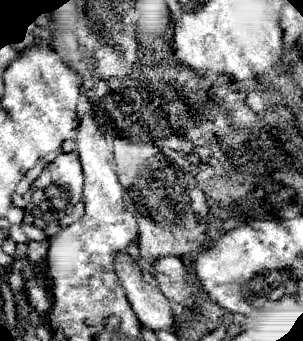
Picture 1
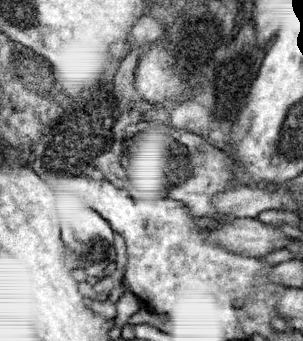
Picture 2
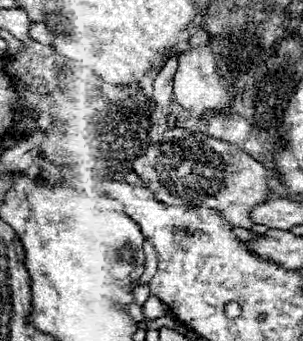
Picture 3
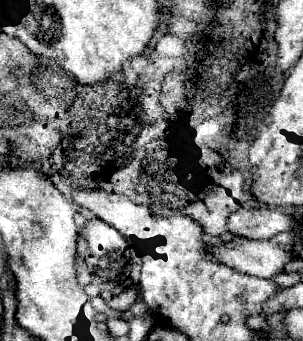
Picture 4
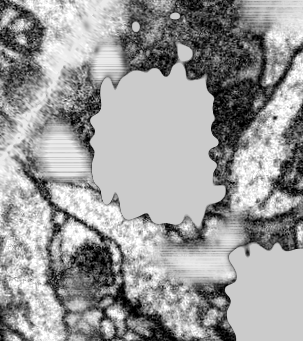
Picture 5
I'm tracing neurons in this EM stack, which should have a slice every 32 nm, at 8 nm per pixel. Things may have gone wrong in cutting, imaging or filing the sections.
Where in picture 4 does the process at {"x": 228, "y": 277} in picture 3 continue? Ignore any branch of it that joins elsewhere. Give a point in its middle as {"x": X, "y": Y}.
{"x": 181, "y": 282}

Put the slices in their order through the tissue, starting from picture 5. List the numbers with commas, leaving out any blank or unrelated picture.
5, 1, 4, 2, 3

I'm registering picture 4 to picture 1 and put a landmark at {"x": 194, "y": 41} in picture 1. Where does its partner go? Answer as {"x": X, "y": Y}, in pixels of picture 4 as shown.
{"x": 81, "y": 54}

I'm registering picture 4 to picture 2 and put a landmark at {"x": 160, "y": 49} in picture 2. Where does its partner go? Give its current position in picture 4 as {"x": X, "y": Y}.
{"x": 183, "y": 67}

